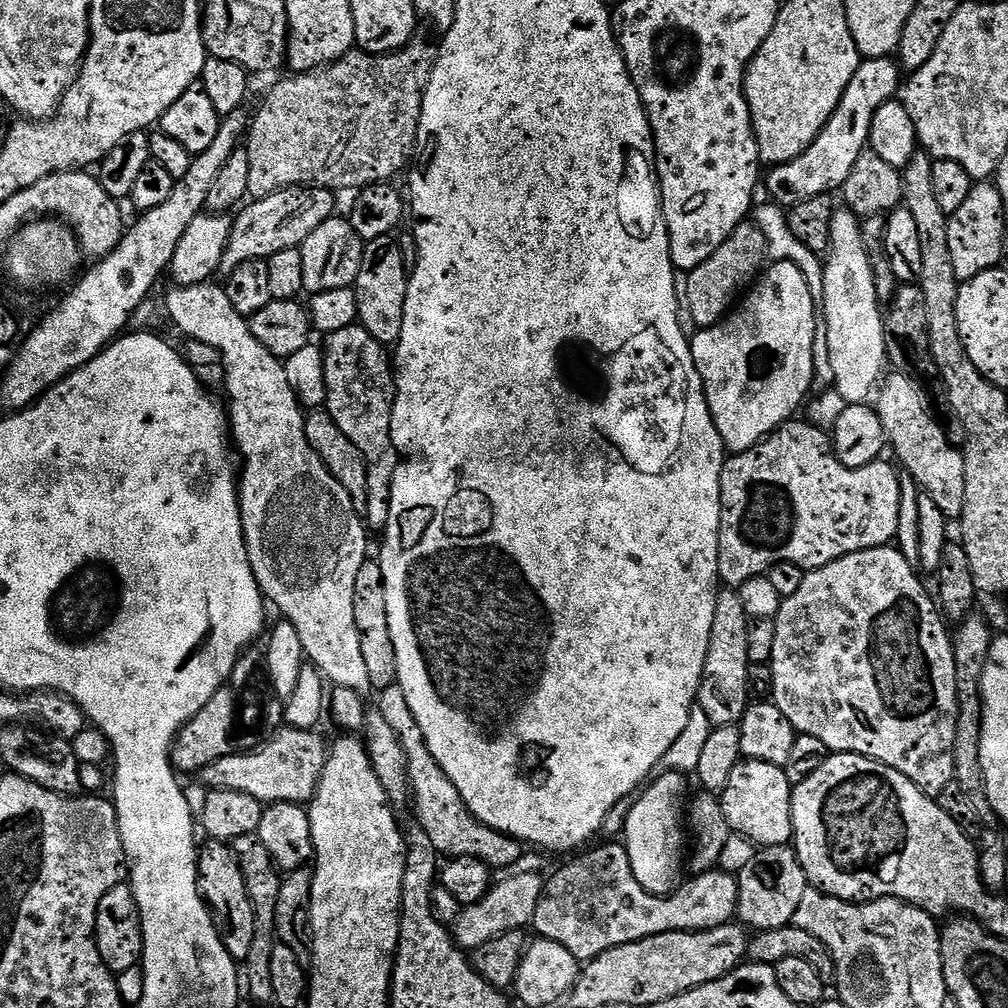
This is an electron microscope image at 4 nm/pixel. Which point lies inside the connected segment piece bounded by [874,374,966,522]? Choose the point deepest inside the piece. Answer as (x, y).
(910, 428)

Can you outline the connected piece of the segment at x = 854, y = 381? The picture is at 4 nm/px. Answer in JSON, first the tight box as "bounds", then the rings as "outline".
{"bounds":[822,211,886,405],"outline":[[[837,211],[832,217],[832,261],[824,264],[822,332],[828,335],[826,343],[834,391],[842,394],[845,405],[849,405],[865,403],[869,399],[867,396],[871,397],[881,383],[880,371],[884,364],[886,368],[886,333],[882,301],[876,295],[872,256],[860,229],[861,221],[855,212],[843,211]]]}

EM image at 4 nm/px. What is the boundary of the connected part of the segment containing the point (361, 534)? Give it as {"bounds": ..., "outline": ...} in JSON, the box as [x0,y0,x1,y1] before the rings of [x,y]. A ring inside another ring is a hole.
{"bounds":[168,282,373,697],"outline":[[[216,282],[198,286],[172,286],[168,292],[168,316],[180,332],[192,340],[220,352],[228,367],[224,384],[228,387],[230,404],[230,432],[235,447],[244,455],[242,460],[242,483],[238,491],[241,501],[252,507],[256,524],[260,527],[260,549],[251,553],[256,581],[265,597],[281,612],[283,619],[298,630],[302,638],[304,655],[311,667],[333,685],[341,684],[367,697],[373,691],[366,661],[362,658],[362,638],[358,622],[354,620],[354,588],[358,582],[358,570],[369,559],[368,532],[356,513],[352,496],[340,485],[341,477],[334,474],[318,458],[304,429],[305,409],[290,386],[285,361],[270,354],[258,338],[254,338],[251,323],[230,303],[227,291]]]}

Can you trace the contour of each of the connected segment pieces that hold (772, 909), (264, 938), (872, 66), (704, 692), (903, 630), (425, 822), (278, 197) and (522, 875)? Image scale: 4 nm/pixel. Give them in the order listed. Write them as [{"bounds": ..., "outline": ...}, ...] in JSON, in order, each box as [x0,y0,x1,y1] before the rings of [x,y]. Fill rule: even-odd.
[{"bounds":[736,846,810,932],"outline":[[[788,846],[761,851],[756,860],[738,874],[738,883],[740,894],[736,903],[736,916],[741,925],[756,932],[769,932],[791,924],[798,910],[798,902],[802,902],[802,894],[806,894],[810,886],[800,859]]]},{"bounds":[231,835,282,1003],"outline":[[[259,835],[243,836],[231,841],[234,854],[238,858],[238,866],[242,866],[242,874],[246,878],[248,893],[256,910],[256,933],[254,934],[254,946],[250,950],[246,967],[246,992],[253,996],[258,1003],[269,1003],[274,996],[274,987],[270,976],[270,958],[272,948],[278,943],[276,934],[276,907],[278,906],[278,894],[282,883],[281,869],[272,861],[270,850],[262,846]]]},{"bounds":[766,59,902,206],"outline":[[[865,59],[845,90],[835,114],[815,143],[798,159],[773,167],[769,176],[767,173],[766,184],[768,180],[768,192],[772,195],[769,197],[781,206],[799,206],[810,198],[835,193],[835,188],[836,191],[843,189],[846,178],[850,178],[850,170],[854,170],[854,166],[869,147],[876,111],[893,99],[901,88],[902,69],[895,59]]]},{"bounds":[698,591,753,728],"outline":[[[721,591],[716,599],[714,630],[710,634],[710,650],[706,654],[704,677],[700,683],[698,697],[699,711],[704,711],[704,716],[712,728],[739,725],[748,709],[748,683],[752,680],[753,671],[747,658],[749,623],[750,618],[746,614],[746,606],[742,606],[739,591]]]},{"bounds":[770,546,958,798],"outline":[[[885,546],[883,548],[867,548],[861,552],[855,552],[854,554],[846,554],[842,558],[838,558],[834,562],[830,562],[826,566],[821,568],[814,568],[805,571],[804,581],[802,586],[789,596],[783,597],[780,602],[780,613],[774,617],[776,624],[776,634],[774,636],[774,650],[773,656],[770,661],[770,669],[772,668],[772,696],[770,696],[771,703],[778,706],[778,710],[782,710],[782,714],[786,714],[788,721],[795,726],[797,733],[802,736],[813,736],[820,739],[822,742],[826,742],[829,753],[835,754],[837,752],[853,752],[859,756],[869,756],[871,760],[877,760],[882,762],[886,766],[890,766],[894,770],[898,770],[902,774],[906,774],[906,778],[910,778],[910,782],[917,784],[923,792],[927,792],[929,796],[936,798],[939,797],[939,792],[944,792],[951,786],[952,780],[957,779],[956,775],[956,727],[958,726],[958,694],[956,693],[956,667],[954,666],[954,650],[952,649],[952,637],[953,633],[948,632],[949,625],[946,623],[945,617],[942,615],[937,601],[930,593],[924,589],[924,584],[920,581],[921,573],[913,567],[907,558],[903,556],[900,549],[896,546]]]},{"bounds":[379,686,526,870],"outline":[[[398,686],[383,689],[379,711],[394,726],[394,734],[402,742],[408,759],[408,783],[411,795],[416,800],[416,814],[418,823],[424,827],[426,834],[430,834],[430,842],[434,842],[437,853],[445,857],[473,856],[488,863],[493,870],[508,868],[520,860],[520,855],[526,852],[525,845],[511,836],[503,836],[495,832],[490,826],[486,826],[466,806],[462,794],[458,792],[458,786],[444,773],[442,766],[432,757],[422,730],[406,702],[402,690]]]},{"bounds":[219,186,336,278],"outline":[[[324,186],[283,188],[261,200],[245,203],[232,220],[219,275],[227,278],[234,274],[234,270],[238,270],[238,266],[242,266],[242,262],[267,260],[269,256],[278,254],[278,250],[299,248],[306,242],[306,238],[310,238],[310,234],[314,234],[314,230],[318,230],[318,226],[322,226],[322,222],[333,219],[336,200],[328,192],[331,191]]]},{"bounds":[454,872,545,950],"outline":[[[520,872],[509,880],[495,885],[486,898],[476,904],[467,905],[454,921],[454,939],[465,950],[478,950],[486,942],[498,938],[507,932],[524,930],[531,925],[538,910],[538,902],[544,896],[545,877],[536,872]]]}]

